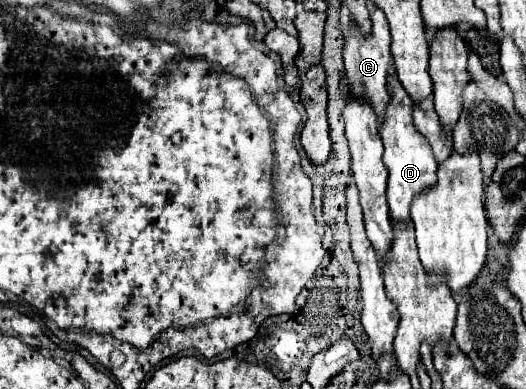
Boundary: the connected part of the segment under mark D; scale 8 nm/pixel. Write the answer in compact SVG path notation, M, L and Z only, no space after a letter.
M391 65L391 105L387 107L387 121L383 121L379 133L385 145L383 163L389 171L389 183L387 183L387 201L391 219L403 225L409 225L409 207L411 201L433 189L437 183L437 163L433 159L431 147L427 145L427 139L411 125L411 97L407 97L405 89L395 81L395 67Z

